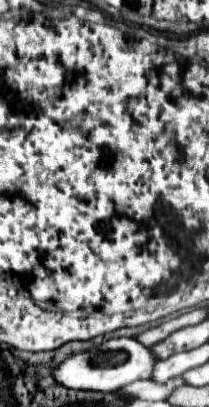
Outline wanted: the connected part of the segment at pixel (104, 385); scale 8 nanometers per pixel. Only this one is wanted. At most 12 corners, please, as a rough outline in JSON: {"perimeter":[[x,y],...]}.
{"perimeter":[[109,339],[65,359],[69,389],[117,391],[151,379],[157,357],[137,339]]}

